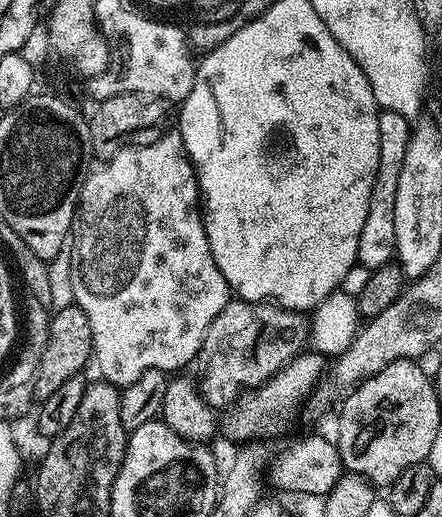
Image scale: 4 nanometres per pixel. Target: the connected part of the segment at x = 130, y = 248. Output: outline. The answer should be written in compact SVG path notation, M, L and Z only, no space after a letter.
M168 129L153 144L126 146L124 150L119 150L100 166L103 166L100 170L93 171L92 169L84 177L83 187L79 190L79 205L75 208L73 241L69 246L69 254L71 250L71 258L75 261L75 278L83 290L76 292L73 302L74 305L80 306L85 316L89 316L94 365L99 365L99 370L103 373L100 375L106 381L122 388L133 384L146 370L179 372L182 371L179 370L182 366L187 366L190 362L192 365L199 357L199 349L209 324L213 324L213 320L221 312L221 308L225 308L229 300L229 287L225 276L221 276L221 268L217 268L213 260L213 252L209 248L209 240L203 227L199 181L195 179L195 167L191 165L191 160L187 157L187 149L178 129Z

